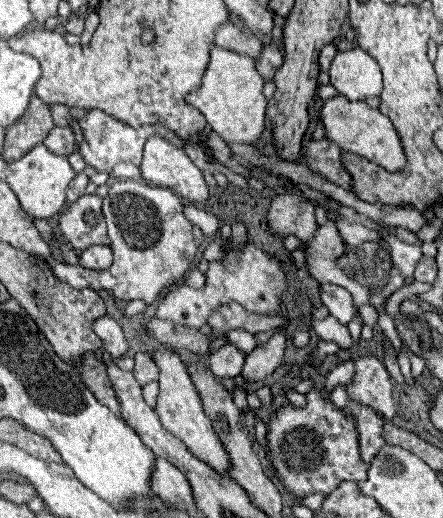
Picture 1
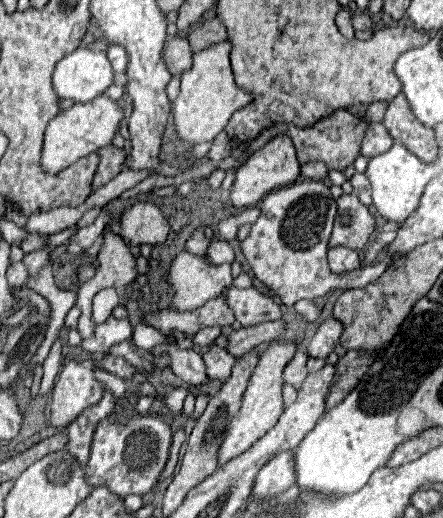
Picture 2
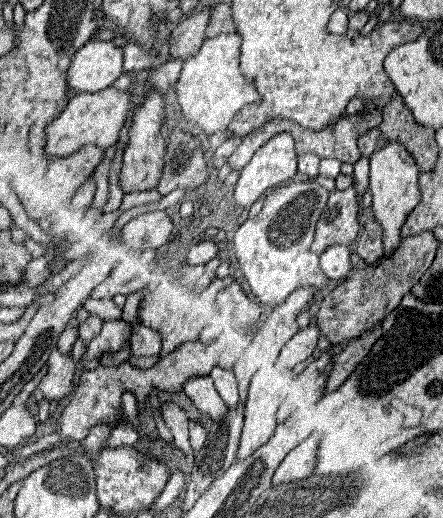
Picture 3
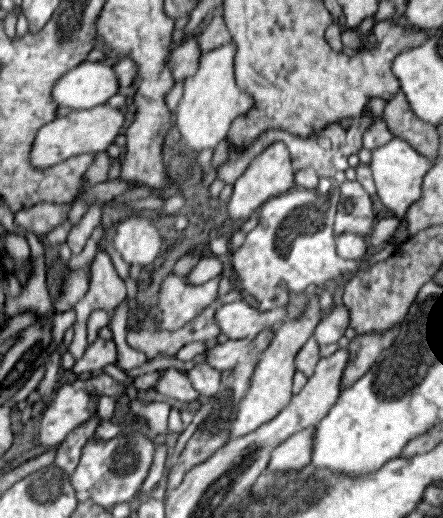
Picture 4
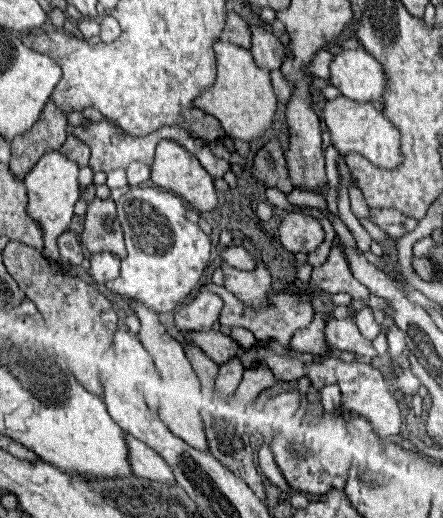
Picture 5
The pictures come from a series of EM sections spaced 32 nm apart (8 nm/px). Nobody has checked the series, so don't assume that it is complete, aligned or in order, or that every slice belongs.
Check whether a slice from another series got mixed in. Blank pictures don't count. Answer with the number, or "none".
none

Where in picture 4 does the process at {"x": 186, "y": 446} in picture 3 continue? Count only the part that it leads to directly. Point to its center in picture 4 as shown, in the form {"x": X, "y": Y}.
{"x": 156, "y": 414}

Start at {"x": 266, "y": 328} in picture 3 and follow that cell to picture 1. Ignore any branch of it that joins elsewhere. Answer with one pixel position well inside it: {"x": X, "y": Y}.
{"x": 179, "y": 408}

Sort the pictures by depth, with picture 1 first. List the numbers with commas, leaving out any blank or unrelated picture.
1, 2, 4, 5, 3

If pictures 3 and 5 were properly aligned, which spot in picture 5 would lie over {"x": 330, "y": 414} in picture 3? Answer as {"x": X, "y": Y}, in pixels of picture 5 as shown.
{"x": 92, "y": 415}

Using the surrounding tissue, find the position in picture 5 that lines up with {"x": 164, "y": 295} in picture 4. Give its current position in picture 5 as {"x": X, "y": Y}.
{"x": 270, "y": 277}

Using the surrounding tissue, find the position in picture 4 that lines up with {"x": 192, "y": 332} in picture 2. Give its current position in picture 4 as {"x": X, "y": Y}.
{"x": 174, "y": 351}

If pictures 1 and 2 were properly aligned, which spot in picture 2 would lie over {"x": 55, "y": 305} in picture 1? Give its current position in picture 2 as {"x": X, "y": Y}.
{"x": 383, "y": 304}

